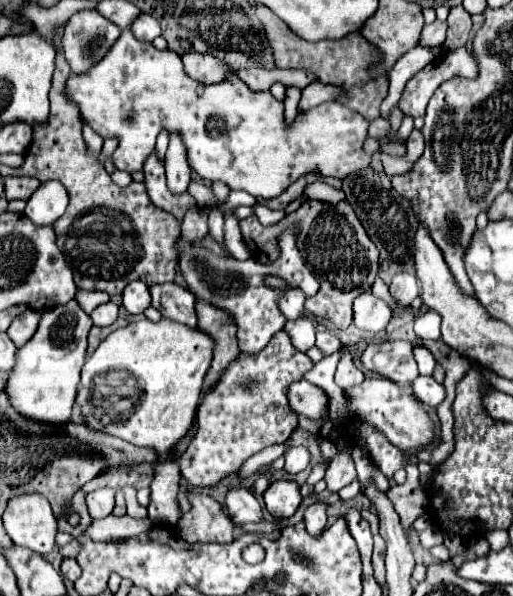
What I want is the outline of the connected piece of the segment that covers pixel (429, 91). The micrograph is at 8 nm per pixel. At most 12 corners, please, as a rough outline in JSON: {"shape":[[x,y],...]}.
{"shape":[[466,46],[432,60],[406,84],[398,106],[424,116],[438,84],[476,78]]}

